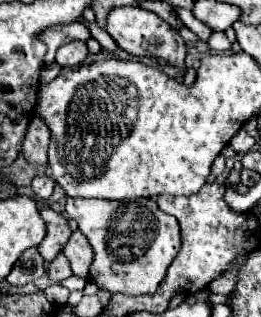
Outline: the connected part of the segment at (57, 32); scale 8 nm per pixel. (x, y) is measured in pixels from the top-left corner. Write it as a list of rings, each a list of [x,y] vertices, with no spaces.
[[[70,22],[70,24],[56,24],[46,28],[42,34],[38,34],[38,38],[46,44],[48,52],[44,56],[44,64],[52,64],[54,62],[54,54],[58,50],[58,46],[72,42],[72,40],[82,40],[86,42],[90,38],[90,32],[80,24],[80,22]]]

